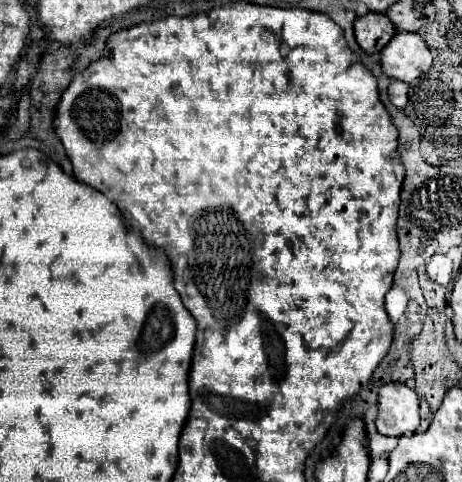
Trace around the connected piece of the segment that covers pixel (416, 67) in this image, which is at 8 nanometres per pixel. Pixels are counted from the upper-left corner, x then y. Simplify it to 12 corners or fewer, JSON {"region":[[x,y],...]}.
{"region":[[395,33],[381,51],[387,77],[411,83],[431,53],[417,33]]}

